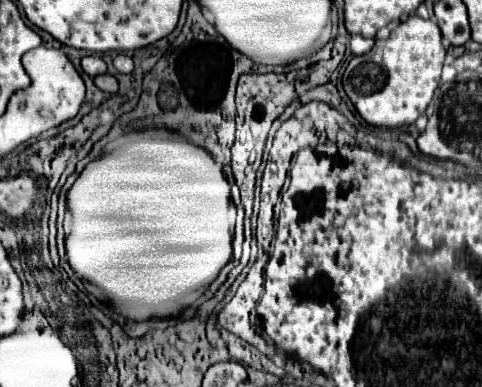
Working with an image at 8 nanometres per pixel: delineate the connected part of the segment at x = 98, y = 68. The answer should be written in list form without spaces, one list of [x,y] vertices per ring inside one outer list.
[[[90,55],[90,57],[84,57],[82,59],[82,69],[84,73],[88,73],[90,77],[96,77],[96,75],[104,75],[106,73],[106,63],[102,57],[98,55]]]

